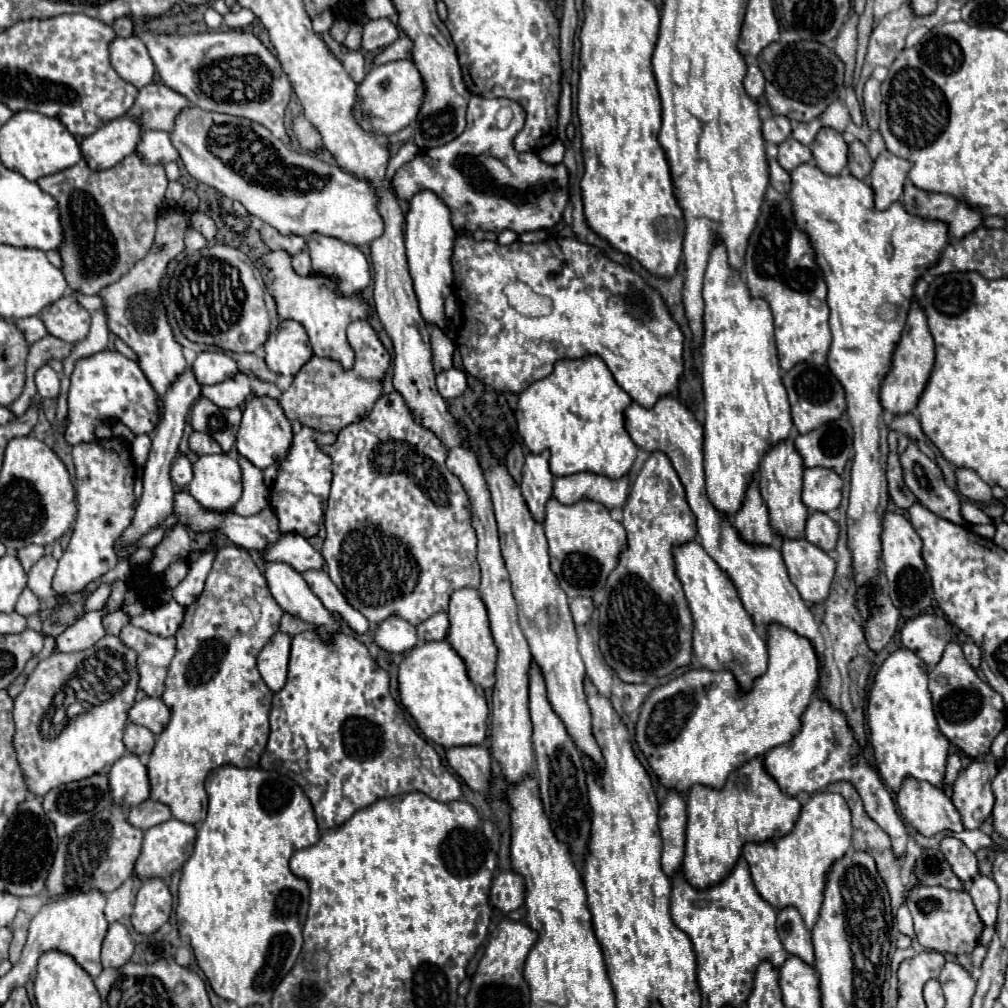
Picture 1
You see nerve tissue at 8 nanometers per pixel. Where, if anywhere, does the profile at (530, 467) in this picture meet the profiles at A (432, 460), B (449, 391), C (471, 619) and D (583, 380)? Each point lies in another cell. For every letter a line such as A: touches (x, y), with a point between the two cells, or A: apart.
A: apart
B: apart
C: apart
D: touches (548, 459)

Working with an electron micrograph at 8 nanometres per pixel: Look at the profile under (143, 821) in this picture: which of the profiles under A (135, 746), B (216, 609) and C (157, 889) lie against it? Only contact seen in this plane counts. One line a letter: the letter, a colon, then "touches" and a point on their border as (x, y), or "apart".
A: apart
B: touches (163, 804)
C: apart

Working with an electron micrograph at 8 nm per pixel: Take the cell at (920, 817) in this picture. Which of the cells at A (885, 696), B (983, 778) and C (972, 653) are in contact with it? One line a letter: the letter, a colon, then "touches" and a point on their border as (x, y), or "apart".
A: touches (924, 781)
B: touches (959, 812)
C: apart

